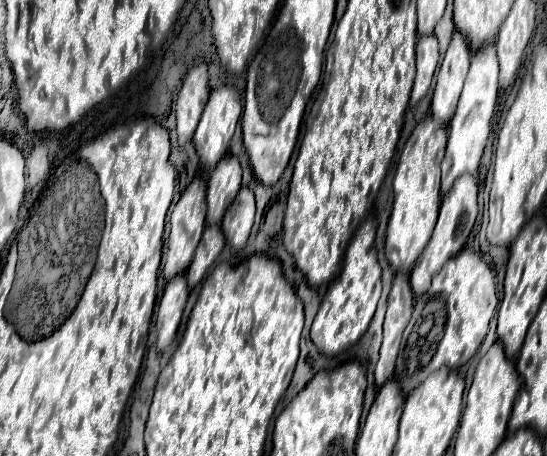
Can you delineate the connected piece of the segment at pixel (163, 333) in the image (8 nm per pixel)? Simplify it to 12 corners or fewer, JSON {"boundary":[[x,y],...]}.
{"boundary":[[186,276],[164,290],[156,314],[156,348],[172,344],[188,300]]}

